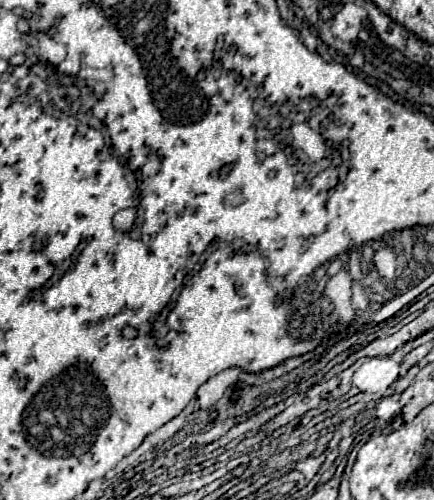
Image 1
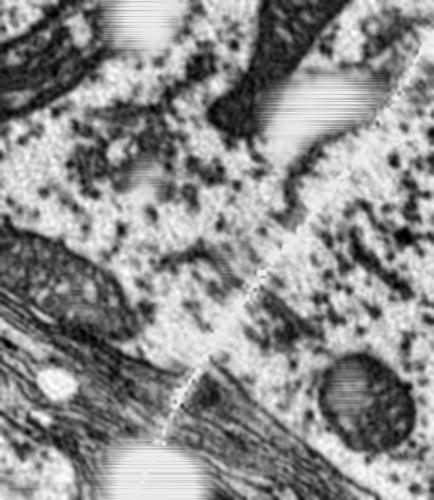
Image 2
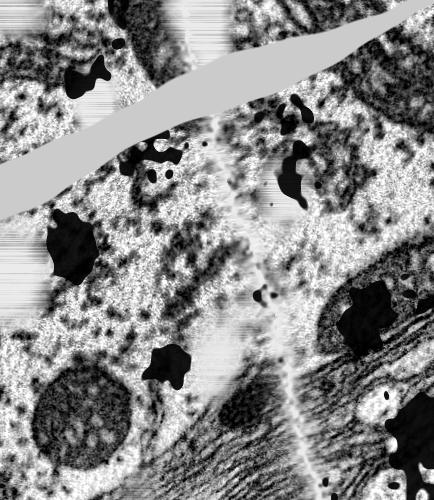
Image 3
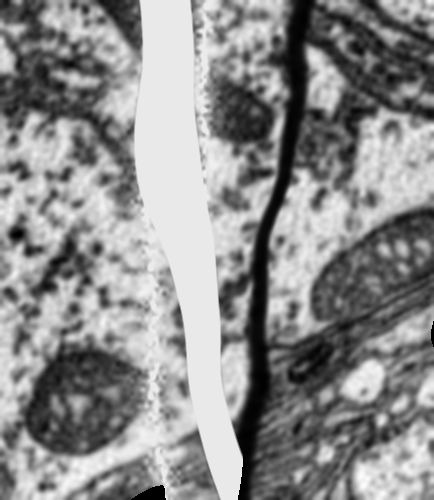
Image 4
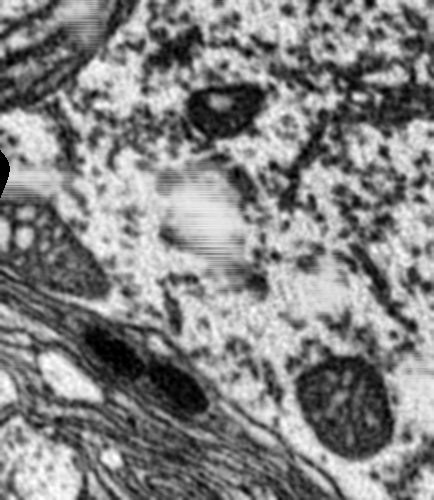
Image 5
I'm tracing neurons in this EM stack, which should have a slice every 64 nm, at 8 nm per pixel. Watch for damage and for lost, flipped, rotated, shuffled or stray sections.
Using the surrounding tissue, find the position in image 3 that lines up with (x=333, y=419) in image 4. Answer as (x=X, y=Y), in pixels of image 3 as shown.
(x=343, y=443)

